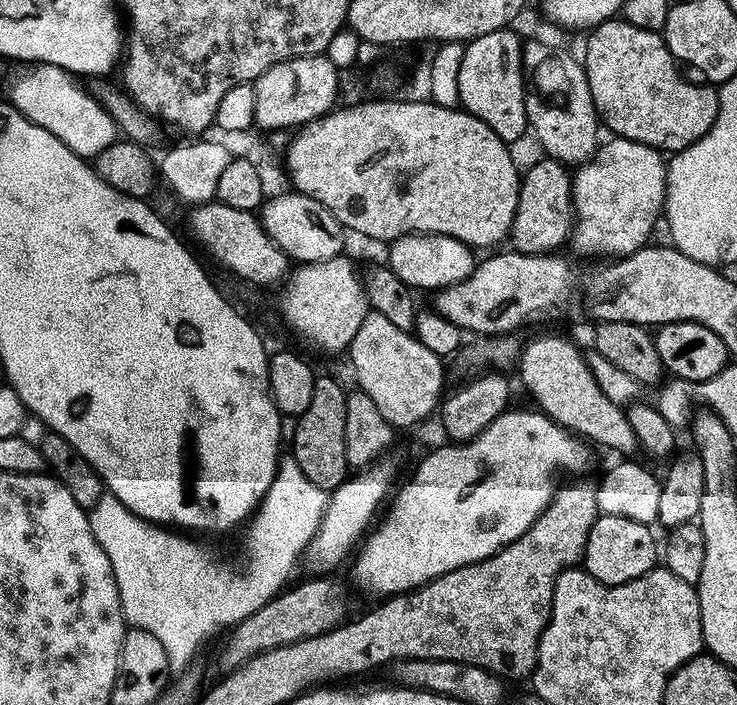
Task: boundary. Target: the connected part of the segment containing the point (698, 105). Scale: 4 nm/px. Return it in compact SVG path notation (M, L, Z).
M613 18L593 27L584 48L582 63L590 86L597 117L609 128L612 136L621 136L655 148L664 154L675 154L698 142L712 128L718 114L720 93L707 83L691 84L680 77L681 69L661 33L642 30L622 18Z

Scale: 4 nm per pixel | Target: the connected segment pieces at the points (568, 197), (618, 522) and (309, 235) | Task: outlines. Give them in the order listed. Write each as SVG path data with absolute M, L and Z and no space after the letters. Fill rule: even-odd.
M540 158L527 173L523 173L518 194L518 206L510 233L510 244L522 254L543 256L557 251L560 243L567 241L574 230L572 211L572 176L560 161Z
M597 515L586 542L586 550L582 561L584 571L589 572L594 579L603 584L625 584L634 578L645 576L658 564L658 540L656 544L655 538L652 537L652 530L649 525L642 522L634 522L625 516Z
M287 190L281 196L265 199L258 215L261 226L269 238L288 256L289 261L297 265L326 262L330 258L341 255L344 249L344 225L314 198L295 190Z

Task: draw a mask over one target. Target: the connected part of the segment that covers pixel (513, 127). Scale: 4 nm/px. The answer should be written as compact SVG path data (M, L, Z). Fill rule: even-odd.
M511 27L499 28L467 41L462 66L458 66L459 107L486 122L486 126L490 126L490 130L494 130L494 134L506 142L513 142L523 132L529 131L524 101L524 63L520 57L522 40L512 31Z

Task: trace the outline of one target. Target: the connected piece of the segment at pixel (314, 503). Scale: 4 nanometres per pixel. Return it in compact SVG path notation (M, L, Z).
M281 455L274 482L270 482L270 490L247 521L248 533L244 536L244 552L248 555L248 569L240 573L227 568L222 561L215 560L211 550L196 541L199 539L181 534L171 527L144 520L111 494L98 498L98 502L88 512L88 521L94 538L98 538L98 546L102 546L102 550L106 550L106 558L110 558L125 621L131 627L146 630L146 634L154 634L154 638L158 638L158 642L162 642L166 650L169 669L180 674L193 667L192 659L195 658L196 651L219 628L227 629L239 624L268 603L293 579L292 567L299 556L303 557L307 553L308 544L320 529L324 511L328 506L328 497L329 493L314 486L314 482L310 482L310 478L302 474L302 466L298 466L292 455Z

